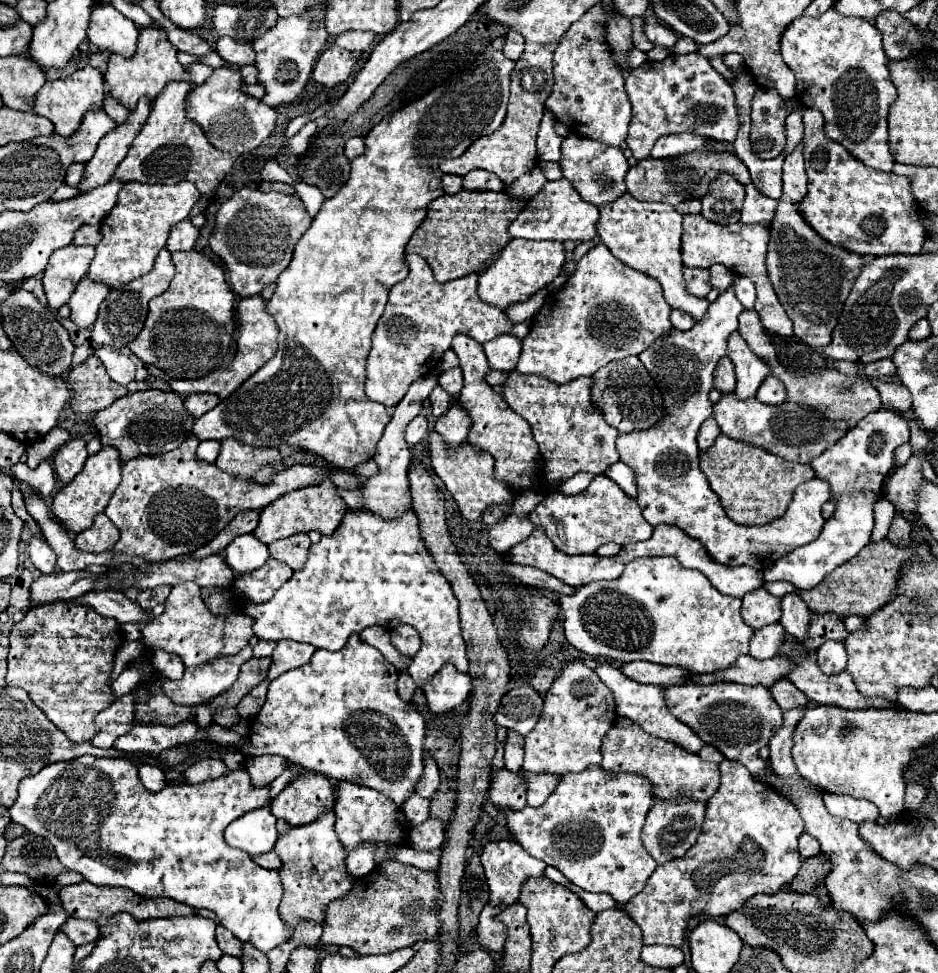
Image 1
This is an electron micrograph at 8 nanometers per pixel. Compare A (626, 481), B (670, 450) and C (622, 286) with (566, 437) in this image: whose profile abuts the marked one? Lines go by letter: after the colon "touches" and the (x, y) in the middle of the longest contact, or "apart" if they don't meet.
A: touches (610, 466)
B: touches (616, 447)
C: touches (549, 379)

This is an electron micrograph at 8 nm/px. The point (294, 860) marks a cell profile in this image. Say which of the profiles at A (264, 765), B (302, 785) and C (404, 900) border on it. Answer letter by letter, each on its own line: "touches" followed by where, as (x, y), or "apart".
A: apart
B: touches (311, 822)
C: touches (338, 898)

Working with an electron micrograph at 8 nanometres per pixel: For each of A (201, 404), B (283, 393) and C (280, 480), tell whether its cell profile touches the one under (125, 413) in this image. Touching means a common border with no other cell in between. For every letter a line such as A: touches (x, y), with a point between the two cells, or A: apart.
A: touches (187, 409)
B: touches (193, 427)
C: touches (160, 452)

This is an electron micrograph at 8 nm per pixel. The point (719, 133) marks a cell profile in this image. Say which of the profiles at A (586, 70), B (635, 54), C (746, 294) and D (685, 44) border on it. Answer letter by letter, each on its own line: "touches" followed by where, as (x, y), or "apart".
A: touches (630, 108)
B: touches (637, 67)
C: apart
D: touches (684, 54)

